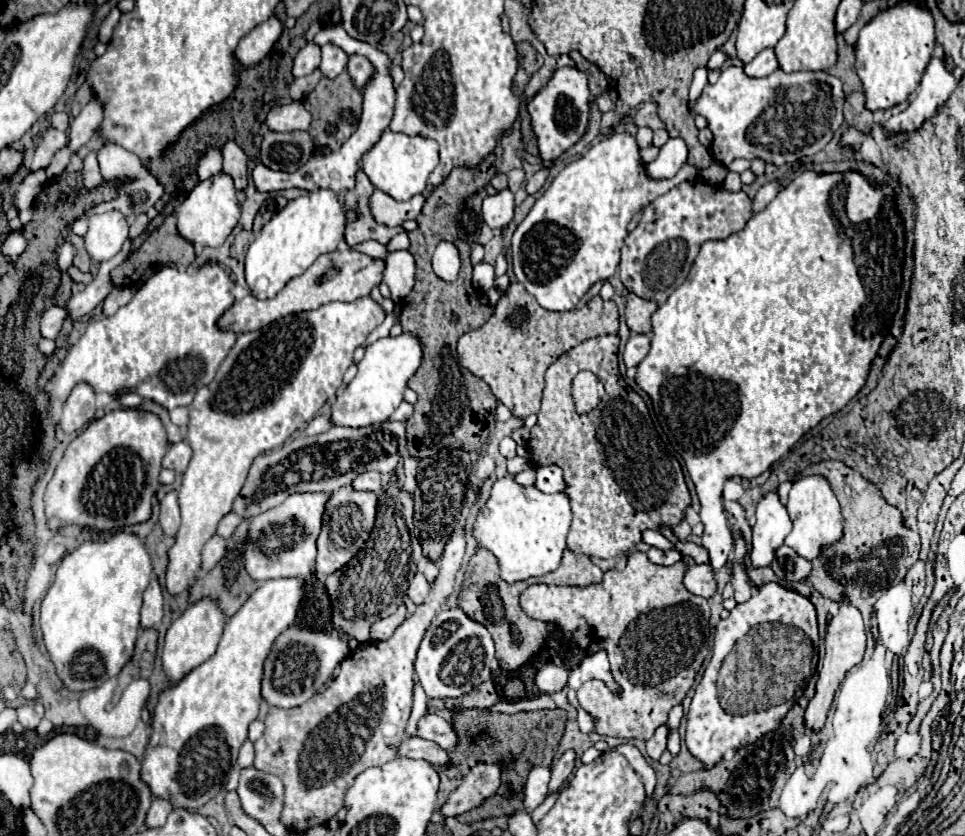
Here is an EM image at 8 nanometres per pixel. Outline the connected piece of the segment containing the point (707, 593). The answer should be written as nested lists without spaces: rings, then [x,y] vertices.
[[[690,565],[684,573],[684,587],[690,593],[700,595],[704,599],[712,597],[716,593],[716,581],[712,569],[708,565]]]

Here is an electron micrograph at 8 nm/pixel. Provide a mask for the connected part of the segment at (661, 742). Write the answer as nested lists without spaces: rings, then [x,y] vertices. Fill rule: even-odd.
[[[660,725],[652,739],[646,741],[646,751],[652,759],[660,759],[660,755],[666,751],[666,737],[668,737],[668,727]]]

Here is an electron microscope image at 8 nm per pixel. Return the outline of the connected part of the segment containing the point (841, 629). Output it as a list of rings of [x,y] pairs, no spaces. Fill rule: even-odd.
[[[844,597],[840,601],[840,611],[838,615],[834,615],[828,623],[828,631],[824,637],[824,645],[826,645],[826,655],[824,655],[824,665],[822,671],[818,675],[818,683],[816,683],[816,695],[810,701],[808,709],[806,709],[806,725],[812,729],[822,729],[826,715],[830,711],[834,693],[838,689],[838,685],[842,683],[844,675],[848,673],[848,669],[852,669],[854,665],[858,665],[864,659],[864,651],[866,651],[866,629],[864,629],[864,621],[862,615],[856,607],[852,607],[850,599]]]

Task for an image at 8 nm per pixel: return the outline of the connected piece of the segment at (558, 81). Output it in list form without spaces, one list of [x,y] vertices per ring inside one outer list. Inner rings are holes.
[[[558,67],[548,83],[534,95],[534,99],[528,105],[528,113],[532,117],[532,131],[538,139],[540,157],[544,161],[560,157],[566,149],[570,149],[588,127],[588,77],[584,71],[576,67]]]

